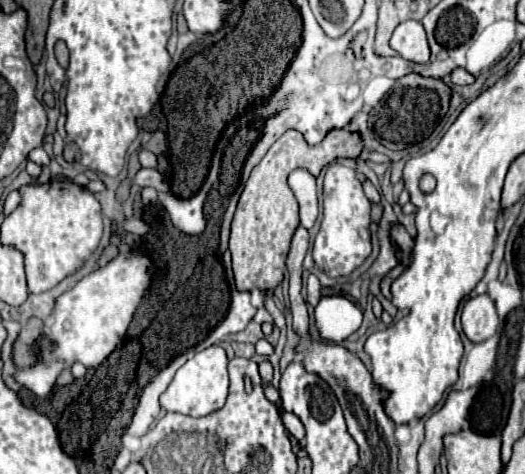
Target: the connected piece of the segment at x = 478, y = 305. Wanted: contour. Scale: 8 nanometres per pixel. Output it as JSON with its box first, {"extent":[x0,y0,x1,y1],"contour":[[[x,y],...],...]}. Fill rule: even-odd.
{"extent":[462,295,498,343],"contour":[[[476,295],[464,303],[462,309],[462,329],[472,343],[480,343],[490,339],[498,329],[498,313],[492,299],[484,295]]]}

